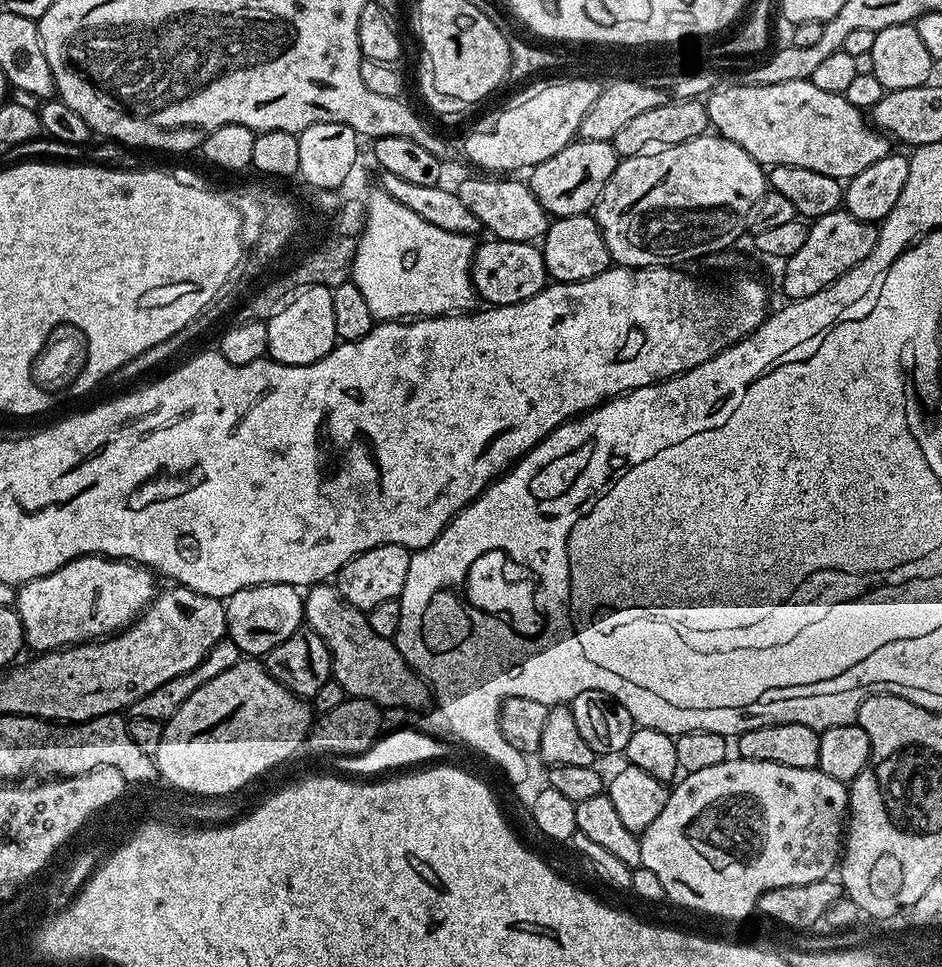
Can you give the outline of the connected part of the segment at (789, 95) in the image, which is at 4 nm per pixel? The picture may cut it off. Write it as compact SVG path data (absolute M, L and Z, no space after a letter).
M799 80L798 82L774 82L773 84L749 84L741 82L741 84L732 84L729 88L723 86L717 87L715 90L707 93L706 107L708 109L708 122L714 129L715 135L726 138L730 142L734 142L738 146L742 146L742 150L746 150L746 154L750 154L750 158L754 158L761 166L802 166L802 170L818 170L818 174L826 174L830 178L841 182L847 182L852 177L862 174L862 170L866 170L866 166L874 166L874 162L890 155L889 137L885 136L879 128L870 123L869 117L863 111L854 106L850 106L850 102L841 93L831 92L830 90L818 90L818 86L814 86L811 80Z

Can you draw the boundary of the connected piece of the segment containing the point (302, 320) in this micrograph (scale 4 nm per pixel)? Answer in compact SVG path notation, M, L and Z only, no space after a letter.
M310 285L299 289L292 298L292 301L288 300L268 321L268 356L279 364L306 366L330 354L338 343L334 330L332 288L326 285Z

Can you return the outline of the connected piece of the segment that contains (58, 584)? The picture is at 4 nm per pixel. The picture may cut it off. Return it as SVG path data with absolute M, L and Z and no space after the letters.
M80 556L66 566L19 585L16 593L16 613L24 627L24 642L33 653L55 652L73 644L83 644L123 632L157 595L157 577L151 568L133 564L131 560L113 560L106 556Z

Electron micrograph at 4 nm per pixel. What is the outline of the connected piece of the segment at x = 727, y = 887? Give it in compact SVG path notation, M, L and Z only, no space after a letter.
M729 758L718 762L718 766L710 766L707 770L694 770L687 774L681 775L675 781L674 787L668 793L668 801L666 806L662 806L662 814L658 814L658 818L654 818L654 822L650 822L650 826L640 836L640 845L642 846L641 865L650 870L654 870L654 874L658 874L658 878L662 881L662 890L665 897L676 904L681 904L684 908L693 908L696 912L705 912L708 916L721 916L724 920L744 920L748 915L756 912L756 903L758 898L762 898L762 894L766 894L766 890L778 890L782 886L806 886L806 882L818 882L819 880L827 880L837 871L838 861L842 856L842 841L846 836L846 817L848 814L848 784L838 778L830 778L830 774L820 771L819 768L799 768L798 766L782 766L778 762L758 762L757 760L741 760L739 758Z

